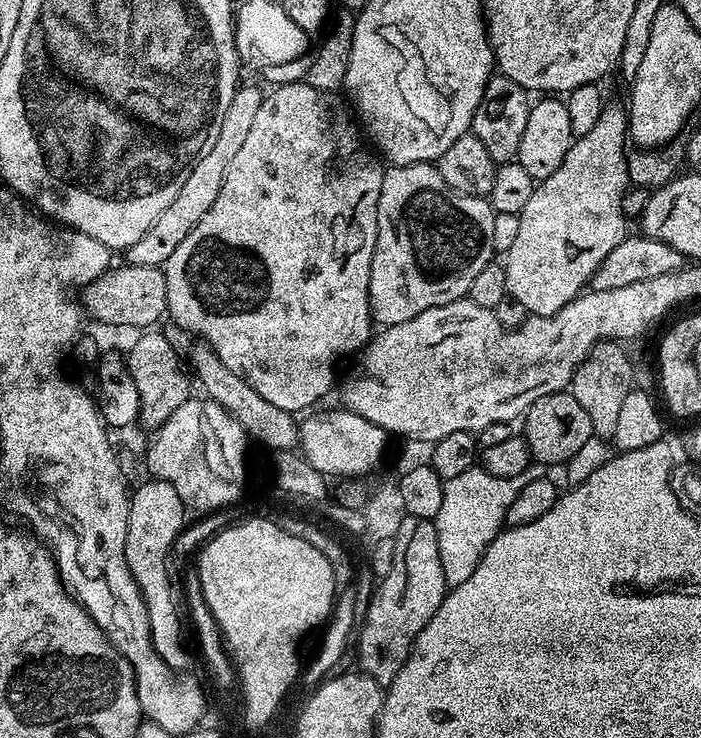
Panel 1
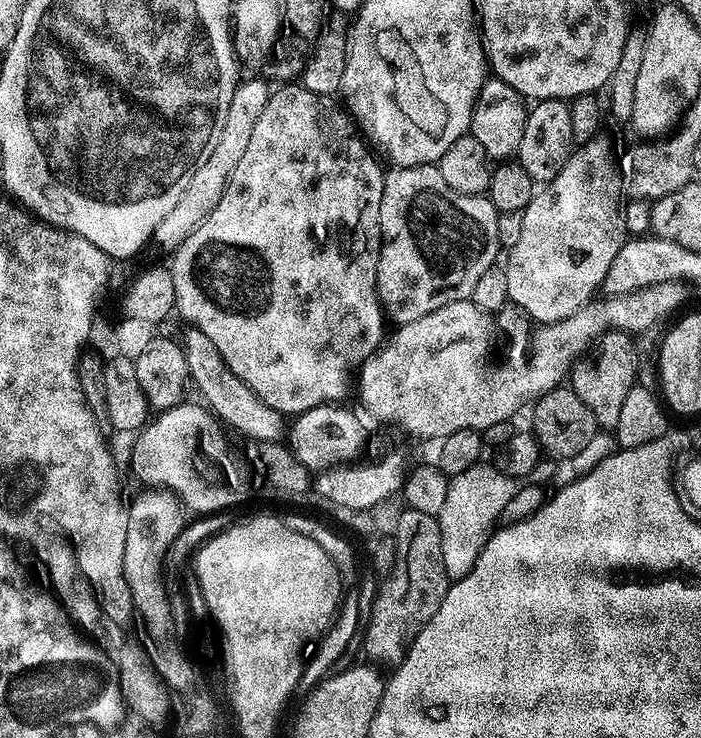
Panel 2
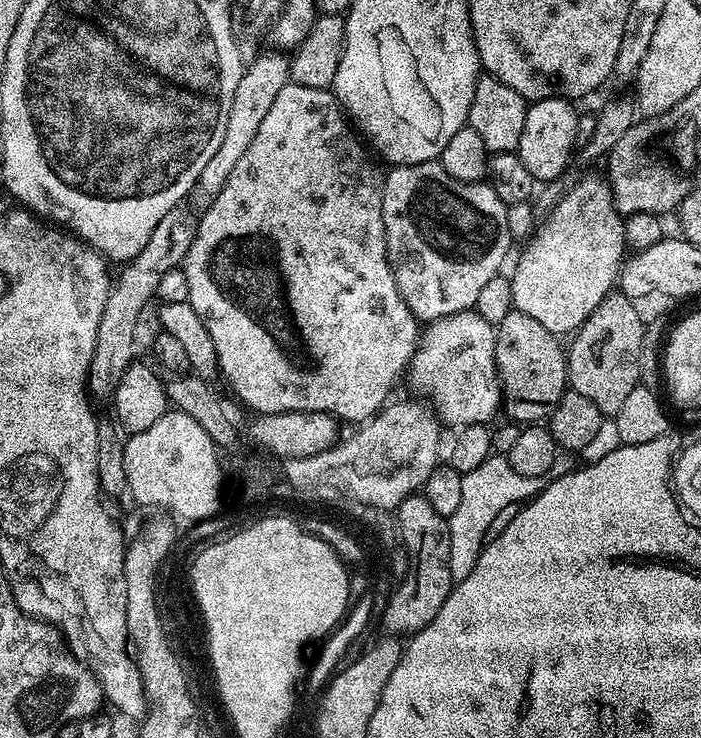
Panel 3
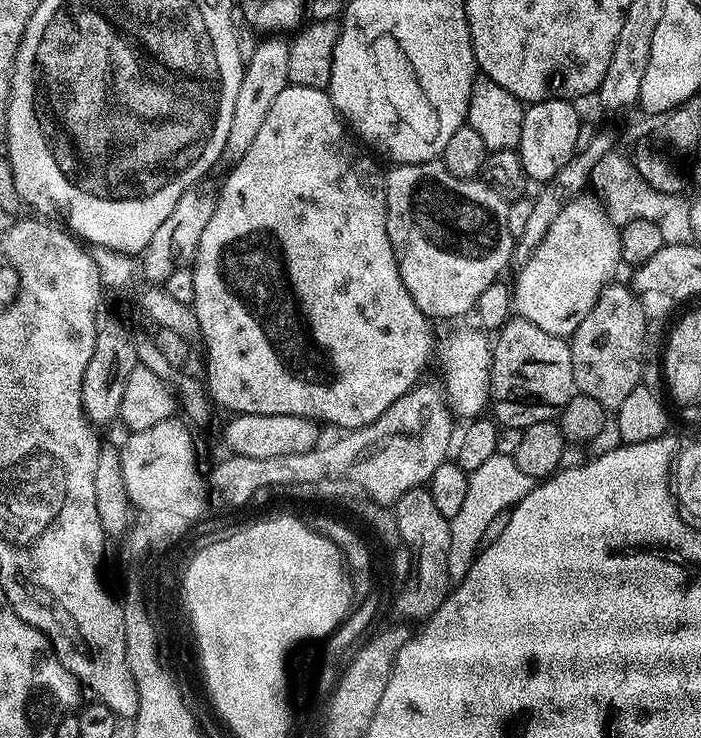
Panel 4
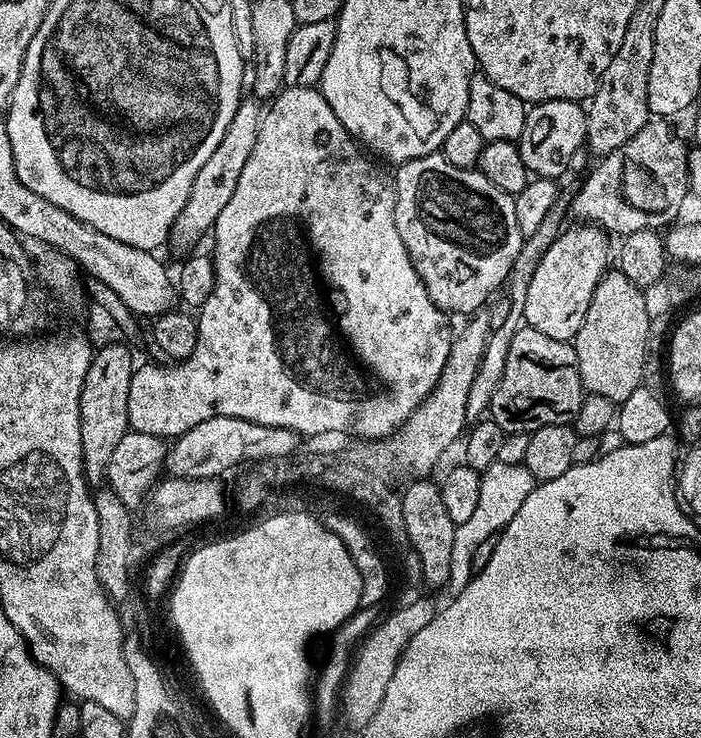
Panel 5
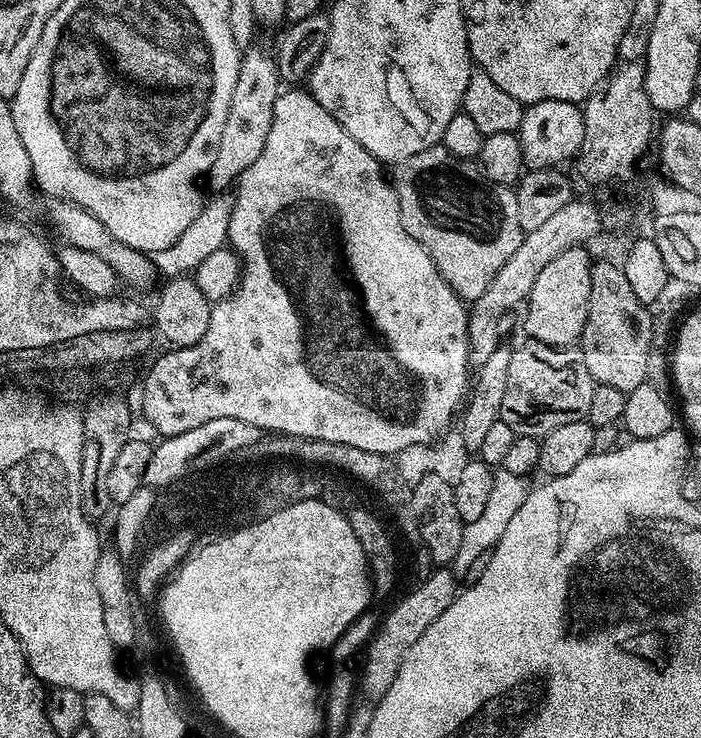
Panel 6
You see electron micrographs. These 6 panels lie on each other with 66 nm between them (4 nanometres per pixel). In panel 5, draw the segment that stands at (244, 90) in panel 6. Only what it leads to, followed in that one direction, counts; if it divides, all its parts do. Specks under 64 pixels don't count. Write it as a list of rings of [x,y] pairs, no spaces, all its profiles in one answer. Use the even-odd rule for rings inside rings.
[[[241,99],[240,105],[234,110],[234,118],[230,118],[230,126],[226,126],[226,134],[222,134],[222,142],[214,149],[214,154],[206,158],[202,170],[194,174],[194,182],[190,186],[190,194],[186,204],[174,218],[172,229],[168,231],[167,243],[172,244],[176,252],[188,254],[200,239],[207,237],[216,226],[218,214],[226,207],[226,202],[234,195],[234,186],[238,186],[238,178],[242,175],[242,166],[246,166],[246,158],[250,158],[250,150],[254,150],[254,142],[258,142],[258,130],[262,108],[255,104],[255,99]]]

